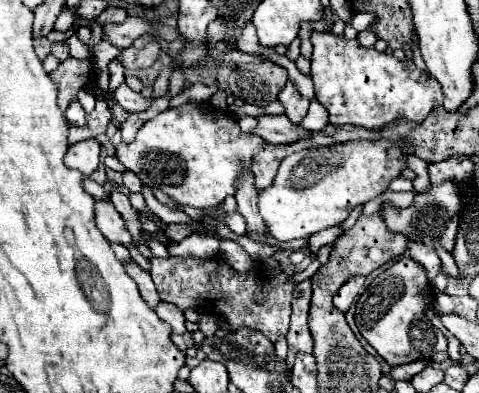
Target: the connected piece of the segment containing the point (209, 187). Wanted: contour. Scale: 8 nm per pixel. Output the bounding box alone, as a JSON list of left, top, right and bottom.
[114,103,264,209]

